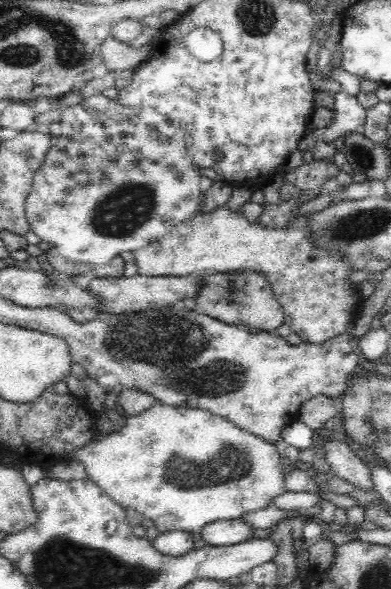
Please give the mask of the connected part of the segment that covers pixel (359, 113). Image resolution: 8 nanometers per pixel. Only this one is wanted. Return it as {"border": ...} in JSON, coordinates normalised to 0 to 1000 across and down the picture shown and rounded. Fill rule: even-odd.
{"border":[[[877,151],[849,163],[857,168],[854,204],[821,236],[852,243],[882,226],[928,228],[936,185],[918,175],[913,163],[895,163]]]}

